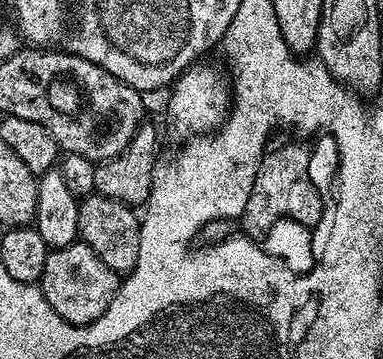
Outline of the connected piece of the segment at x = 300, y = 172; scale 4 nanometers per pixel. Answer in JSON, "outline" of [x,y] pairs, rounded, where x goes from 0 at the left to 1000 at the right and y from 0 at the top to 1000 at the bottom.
{"outline":[[[742,407],[726,418],[708,415],[684,437],[684,454],[674,462],[671,487],[661,501],[658,535],[650,538],[648,565],[632,582],[632,641],[661,674],[679,674],[697,657],[708,630],[734,607],[762,604],[778,621],[799,632],[822,632],[846,604],[846,557],[833,546],[825,526],[817,524],[807,501],[807,485],[799,476],[807,457],[807,421],[794,409]]]}

